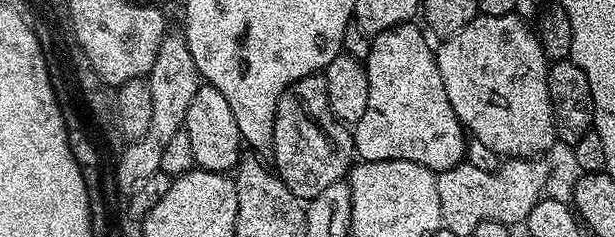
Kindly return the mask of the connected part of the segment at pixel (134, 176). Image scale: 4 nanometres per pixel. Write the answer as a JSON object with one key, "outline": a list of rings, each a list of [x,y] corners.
{"outline":[[[170,34],[160,42],[148,83],[152,90],[152,118],[148,122],[148,130],[140,140],[129,141],[118,160],[118,180],[126,190],[139,188],[148,178],[152,178],[152,174],[160,171],[160,154],[164,154],[164,146],[168,146],[172,134],[183,131],[188,105],[200,83],[196,62],[192,62],[192,50],[188,50],[185,35]]]}

